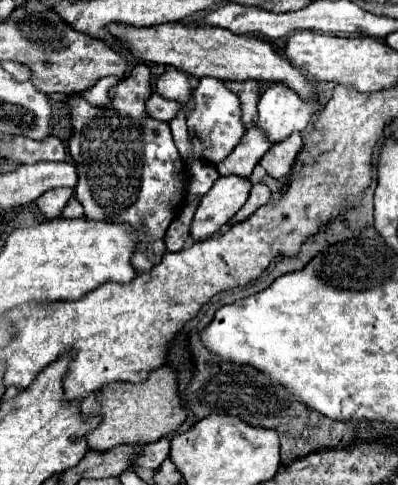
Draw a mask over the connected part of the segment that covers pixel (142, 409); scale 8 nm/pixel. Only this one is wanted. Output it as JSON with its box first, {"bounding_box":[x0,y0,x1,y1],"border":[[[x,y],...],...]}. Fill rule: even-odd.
{"bounding_box":[80,366,186,452],"border":[[[168,366],[152,370],[142,384],[108,384],[86,396],[80,408],[84,416],[100,418],[100,424],[86,434],[88,448],[94,452],[108,452],[120,444],[152,444],[176,432],[186,418],[176,392],[176,372]]]}

